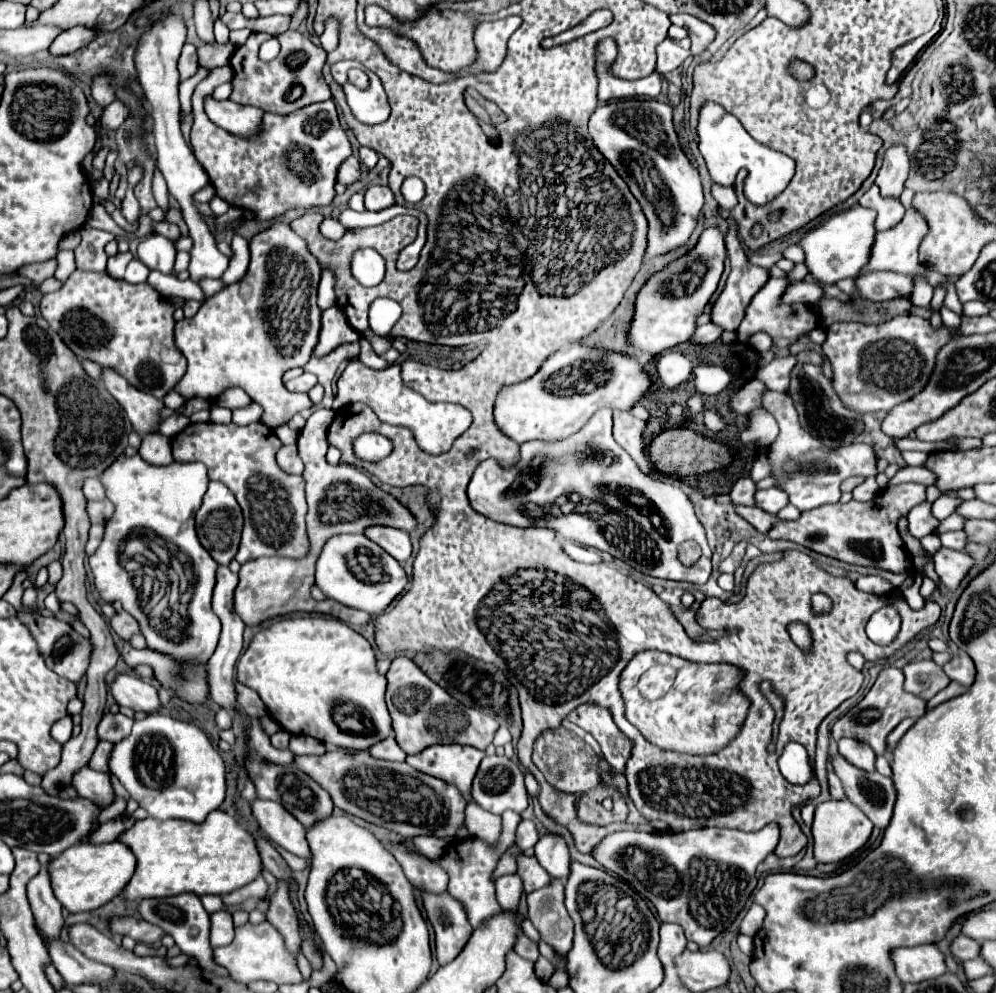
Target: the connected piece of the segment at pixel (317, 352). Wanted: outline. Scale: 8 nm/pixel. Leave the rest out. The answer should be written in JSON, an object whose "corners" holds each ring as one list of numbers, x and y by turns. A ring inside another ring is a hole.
{"corners":[[333,306,333,308,321,312,321,332,319,332,319,340,317,340,317,346,313,348,311,356,323,358,329,352,333,352,335,348,339,348,341,344,355,342,355,340,359,340,359,334,353,330,353,326,349,326,345,312,339,310,337,306]]}

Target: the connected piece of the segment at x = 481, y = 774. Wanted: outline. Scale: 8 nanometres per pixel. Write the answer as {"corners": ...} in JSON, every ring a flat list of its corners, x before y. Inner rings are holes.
{"corners":[[485,756,473,780,471,794,475,802,493,814,505,810,523,812,529,806,529,794,523,784,523,772,519,764,507,756]]}

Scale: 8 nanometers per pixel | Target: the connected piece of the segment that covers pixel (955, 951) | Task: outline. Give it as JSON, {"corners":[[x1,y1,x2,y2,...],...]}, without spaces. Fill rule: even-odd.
{"corners":[[963,934,953,938,949,948,951,948,951,954,955,956,957,962,965,962,965,960,971,960,971,958,979,956,979,944,975,940,963,936]]}

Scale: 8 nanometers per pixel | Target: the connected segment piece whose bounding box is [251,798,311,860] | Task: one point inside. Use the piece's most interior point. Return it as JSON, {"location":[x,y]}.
{"location":[276,822]}

